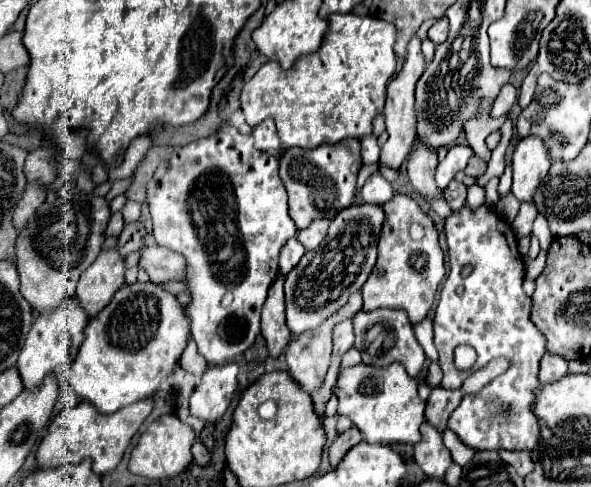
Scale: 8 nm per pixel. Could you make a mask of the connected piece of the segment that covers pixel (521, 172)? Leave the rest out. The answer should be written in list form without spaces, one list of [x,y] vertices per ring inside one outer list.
[[[523,137],[513,151],[513,195],[519,201],[533,201],[533,193],[551,167],[549,149],[541,137]]]

